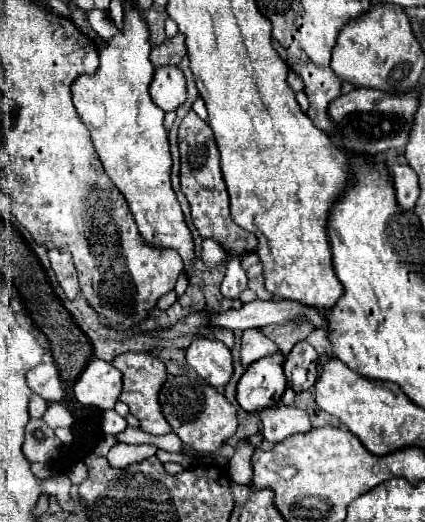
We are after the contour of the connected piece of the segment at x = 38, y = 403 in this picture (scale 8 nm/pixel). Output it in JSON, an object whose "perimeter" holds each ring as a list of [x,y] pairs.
{"perimeter":[[[31,394],[31,398],[29,398],[29,414],[31,414],[33,418],[41,418],[45,410],[47,410],[47,402],[45,402],[41,396]]]}

